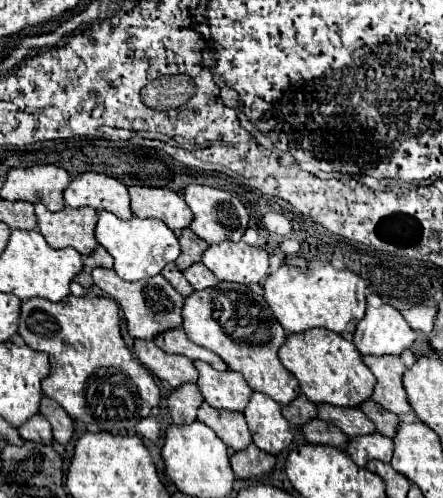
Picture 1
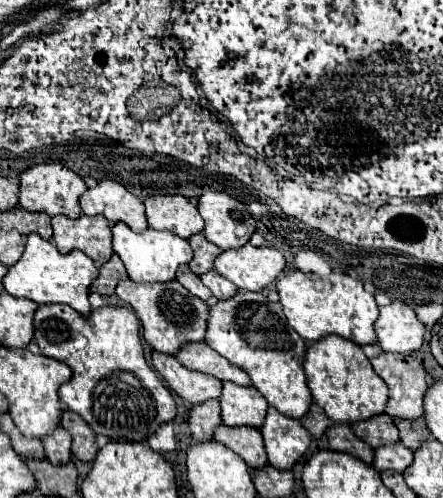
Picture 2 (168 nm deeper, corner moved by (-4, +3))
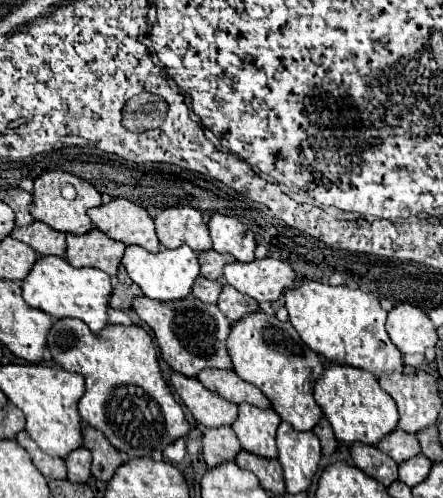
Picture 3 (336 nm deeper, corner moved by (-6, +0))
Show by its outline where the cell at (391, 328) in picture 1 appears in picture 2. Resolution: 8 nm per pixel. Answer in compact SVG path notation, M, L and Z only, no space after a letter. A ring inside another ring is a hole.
M392 301L386 307L380 307L380 315L374 323L376 345L382 351L394 353L412 353L422 347L424 325L418 321L412 307L402 301Z

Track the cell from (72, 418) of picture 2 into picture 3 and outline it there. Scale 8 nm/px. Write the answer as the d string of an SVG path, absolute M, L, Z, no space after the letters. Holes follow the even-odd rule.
M84 426L82 430L84 434L84 448L88 448L94 456L92 460L92 476L108 482L114 476L114 470L122 464L122 456L120 452L116 452L116 448L106 440L106 436L90 426Z

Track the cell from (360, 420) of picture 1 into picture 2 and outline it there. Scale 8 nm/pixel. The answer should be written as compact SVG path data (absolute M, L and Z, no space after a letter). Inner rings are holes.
M386 413L374 415L372 419L366 419L362 423L350 423L350 427L370 447L380 447L384 443L398 441L398 429Z

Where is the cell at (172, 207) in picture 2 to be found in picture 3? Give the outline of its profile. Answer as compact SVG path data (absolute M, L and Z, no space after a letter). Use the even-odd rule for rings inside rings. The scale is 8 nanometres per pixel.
M176 206L162 210L156 220L156 234L164 248L190 246L194 252L206 252L212 248L208 226L202 214L192 206Z

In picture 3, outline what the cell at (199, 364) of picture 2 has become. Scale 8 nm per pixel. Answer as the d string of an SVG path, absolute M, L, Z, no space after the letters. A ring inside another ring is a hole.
M202 370L198 374L198 380L202 382L204 388L220 394L222 398L226 398L232 404L248 402L262 410L272 408L270 400L258 388L250 386L248 382L244 382L242 378L238 378L238 374L234 374L230 370Z

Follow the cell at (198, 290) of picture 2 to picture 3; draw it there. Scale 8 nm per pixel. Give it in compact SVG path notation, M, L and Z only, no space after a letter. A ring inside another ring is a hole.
M198 278L194 284L194 292L192 296L206 302L206 304L216 304L218 294L222 292L222 284L218 280L206 280L206 278Z

